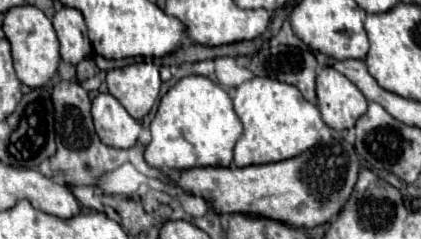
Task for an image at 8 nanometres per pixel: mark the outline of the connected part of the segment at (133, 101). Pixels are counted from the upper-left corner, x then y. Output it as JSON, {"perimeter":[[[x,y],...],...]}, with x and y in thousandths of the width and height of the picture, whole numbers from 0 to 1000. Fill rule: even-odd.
{"perimeter":[[[347,251],[266,289],[252,314],[252,356],[318,498],[337,498],[356,473],[380,406],[385,335],[378,276]]]}

